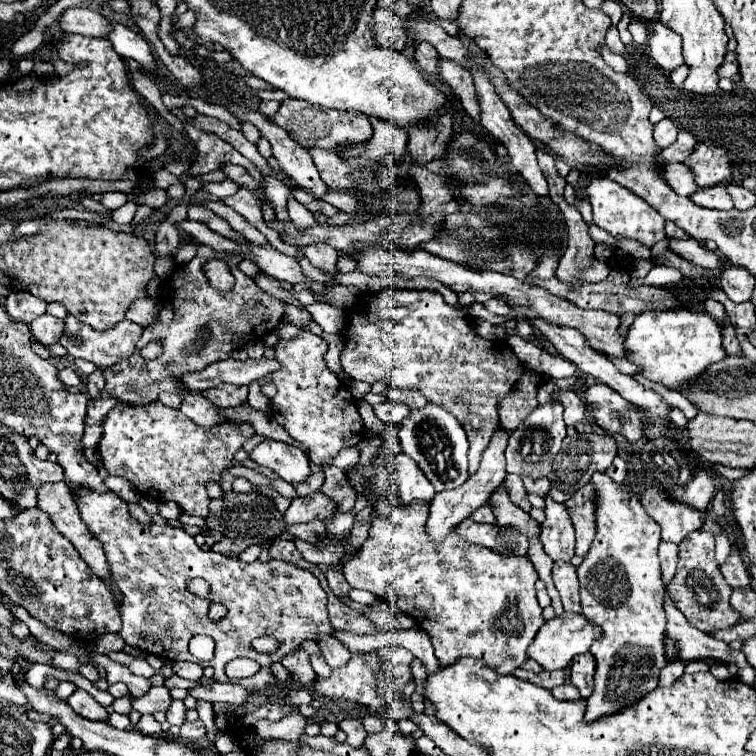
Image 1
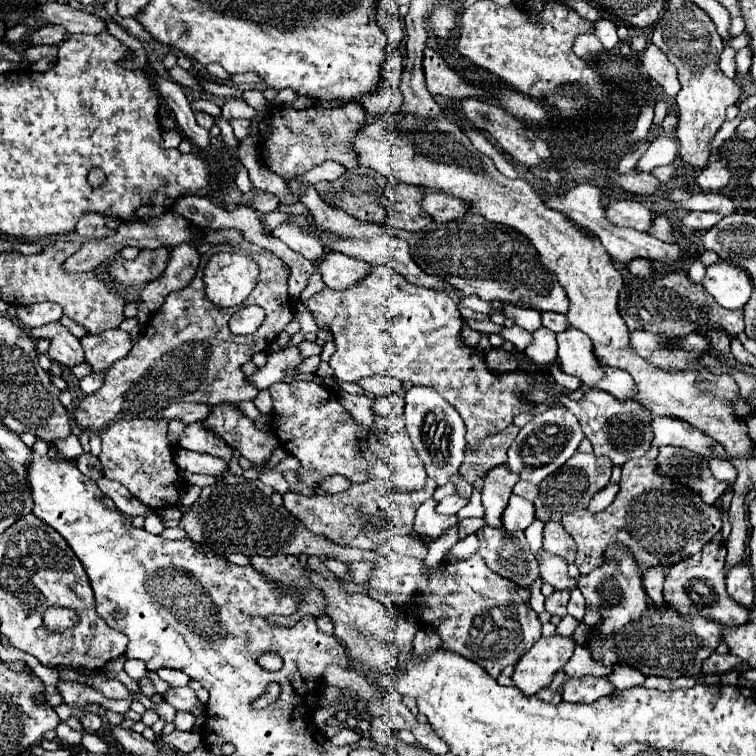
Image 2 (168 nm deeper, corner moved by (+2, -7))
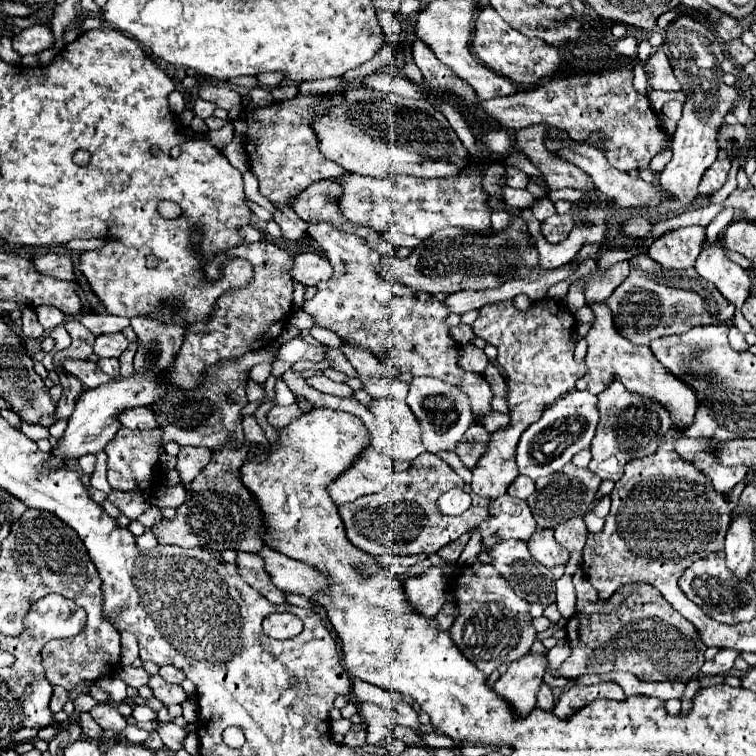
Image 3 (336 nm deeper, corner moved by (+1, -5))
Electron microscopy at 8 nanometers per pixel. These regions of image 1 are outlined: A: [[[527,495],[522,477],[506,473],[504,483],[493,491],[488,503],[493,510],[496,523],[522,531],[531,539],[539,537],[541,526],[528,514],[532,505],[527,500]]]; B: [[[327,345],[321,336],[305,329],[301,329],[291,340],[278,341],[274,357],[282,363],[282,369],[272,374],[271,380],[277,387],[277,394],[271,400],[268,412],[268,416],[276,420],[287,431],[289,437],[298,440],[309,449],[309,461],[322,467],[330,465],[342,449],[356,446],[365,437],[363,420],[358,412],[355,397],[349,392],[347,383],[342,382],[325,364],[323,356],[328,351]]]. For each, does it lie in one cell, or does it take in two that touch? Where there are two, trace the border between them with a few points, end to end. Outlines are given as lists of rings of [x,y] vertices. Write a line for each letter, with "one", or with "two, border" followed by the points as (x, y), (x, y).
A: two, border (504, 483), (503, 485), (507, 489), (508, 497), (527, 513)
B: one

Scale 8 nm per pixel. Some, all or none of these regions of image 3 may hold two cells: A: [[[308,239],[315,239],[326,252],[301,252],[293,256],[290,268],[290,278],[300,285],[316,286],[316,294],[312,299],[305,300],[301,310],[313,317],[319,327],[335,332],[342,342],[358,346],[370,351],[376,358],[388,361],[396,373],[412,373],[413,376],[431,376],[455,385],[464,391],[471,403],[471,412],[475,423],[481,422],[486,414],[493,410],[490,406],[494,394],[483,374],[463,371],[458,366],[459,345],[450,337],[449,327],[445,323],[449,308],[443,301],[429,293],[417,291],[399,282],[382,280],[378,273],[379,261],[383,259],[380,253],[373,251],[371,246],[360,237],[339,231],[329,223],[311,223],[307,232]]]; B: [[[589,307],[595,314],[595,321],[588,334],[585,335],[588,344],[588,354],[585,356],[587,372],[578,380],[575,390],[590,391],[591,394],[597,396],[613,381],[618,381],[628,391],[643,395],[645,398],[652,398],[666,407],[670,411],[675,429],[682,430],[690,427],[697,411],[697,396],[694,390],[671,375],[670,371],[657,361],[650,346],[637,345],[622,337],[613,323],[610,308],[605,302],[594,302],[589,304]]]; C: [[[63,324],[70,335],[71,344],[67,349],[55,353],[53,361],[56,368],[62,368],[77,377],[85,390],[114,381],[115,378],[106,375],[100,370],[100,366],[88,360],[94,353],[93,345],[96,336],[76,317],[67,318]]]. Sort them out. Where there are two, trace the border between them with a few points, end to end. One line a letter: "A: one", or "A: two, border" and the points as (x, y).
A: two, border (325, 254), (324, 256), (332, 268), (332, 274), (314, 285)
B: one
C: two, border (88, 361), (67, 359), (62, 363), (62, 367)

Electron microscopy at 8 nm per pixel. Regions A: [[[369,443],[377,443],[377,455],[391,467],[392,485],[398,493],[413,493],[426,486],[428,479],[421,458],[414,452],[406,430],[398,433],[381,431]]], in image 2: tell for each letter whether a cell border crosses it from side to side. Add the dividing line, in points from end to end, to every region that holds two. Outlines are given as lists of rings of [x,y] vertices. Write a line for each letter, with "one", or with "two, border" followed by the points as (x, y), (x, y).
A: one

